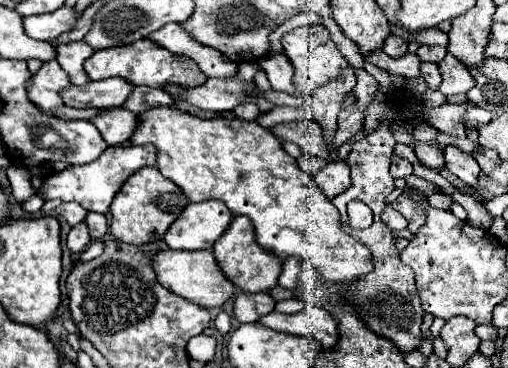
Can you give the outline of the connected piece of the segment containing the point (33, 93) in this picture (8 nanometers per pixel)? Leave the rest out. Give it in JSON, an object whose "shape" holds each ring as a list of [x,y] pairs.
{"shape":[[[57,60],[45,62],[37,74],[29,78],[27,94],[29,100],[39,106],[43,112],[51,112],[57,106],[63,106],[63,100],[59,98],[59,90],[67,88],[71,82],[65,76],[63,68],[57,64]]]}

